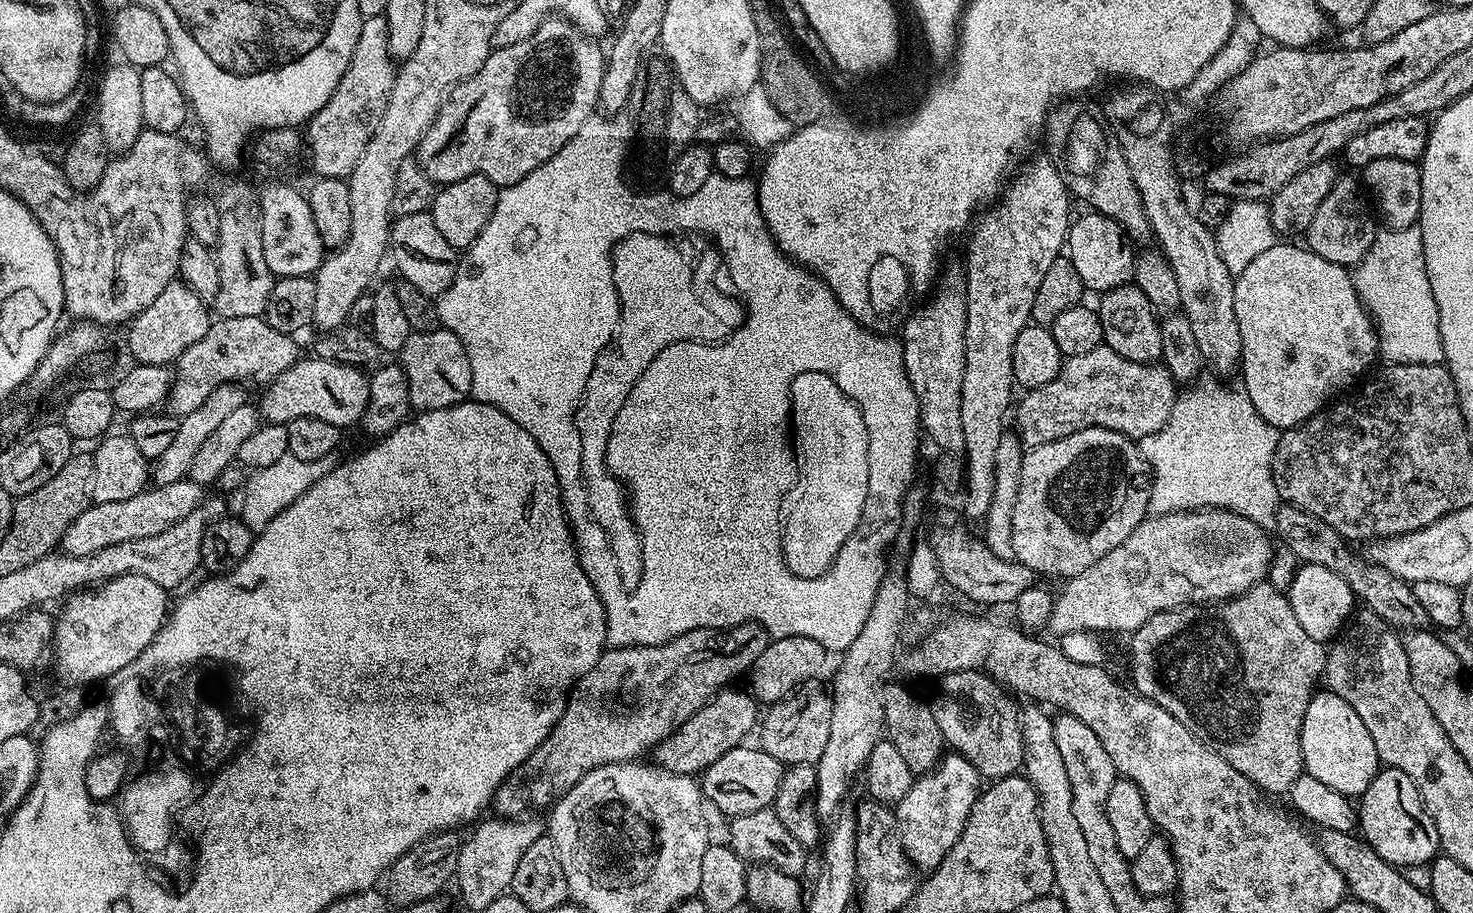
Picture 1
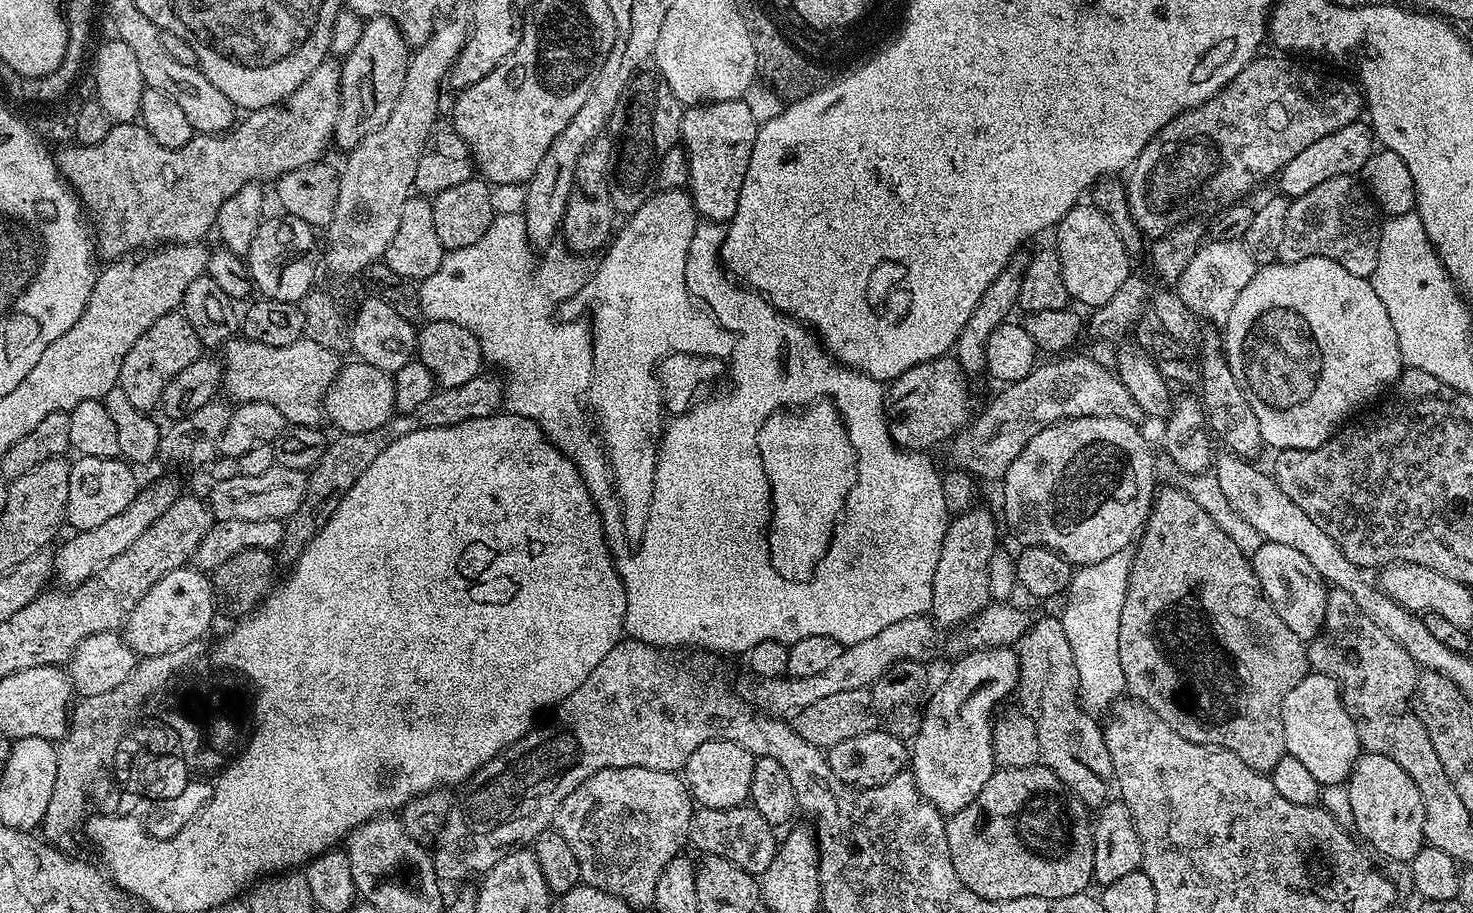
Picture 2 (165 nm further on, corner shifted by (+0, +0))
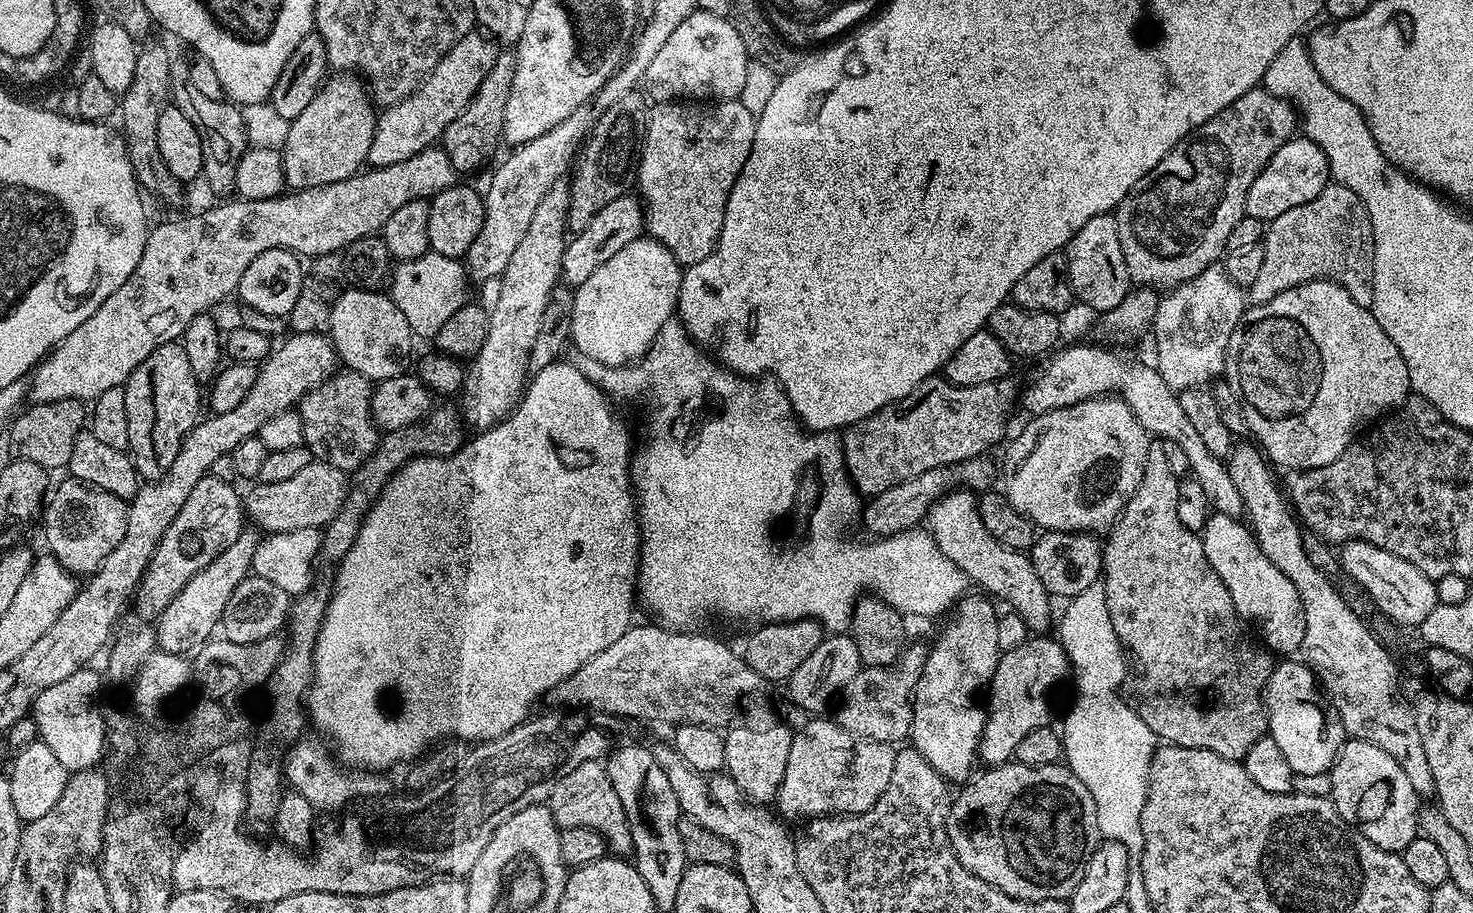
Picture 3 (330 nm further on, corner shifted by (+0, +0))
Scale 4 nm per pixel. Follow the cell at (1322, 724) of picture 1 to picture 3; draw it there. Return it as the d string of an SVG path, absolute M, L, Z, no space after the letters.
M1296 658L1280 663L1273 667L1264 687L1264 706L1268 709L1267 735L1278 742L1278 750L1282 750L1286 762L1290 762L1293 774L1327 773L1346 739L1342 718L1322 691L1316 675L1306 665Z

